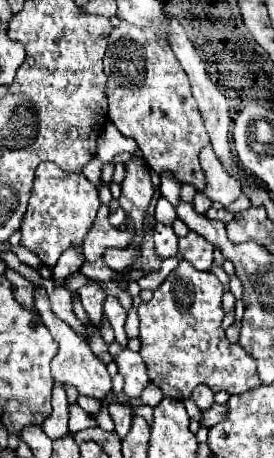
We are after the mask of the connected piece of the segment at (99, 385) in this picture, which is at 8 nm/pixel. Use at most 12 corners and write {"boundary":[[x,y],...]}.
{"boundary":[[44,287],[36,309],[54,341],[54,381],[104,399],[112,389],[106,365],[52,313]]}

